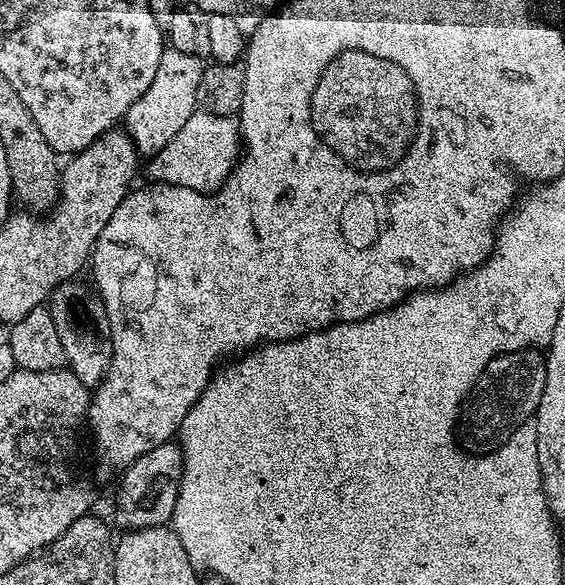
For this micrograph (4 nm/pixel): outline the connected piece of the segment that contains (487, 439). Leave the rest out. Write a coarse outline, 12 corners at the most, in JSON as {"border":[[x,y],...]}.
{"border":[[539,348],[495,357],[463,406],[472,451],[517,436],[546,387]]}

